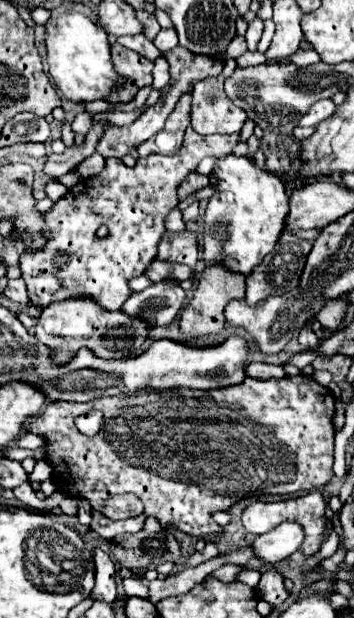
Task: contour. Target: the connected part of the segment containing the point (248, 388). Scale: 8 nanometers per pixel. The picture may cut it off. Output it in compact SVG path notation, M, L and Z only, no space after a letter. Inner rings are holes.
M297 375L297 377L283 377L283 379L253 379L247 377L241 385L235 387L225 387L225 389L213 389L213 391L197 391L197 389L173 389L173 391L165 391L165 393L155 393L151 389L137 393L137 395L129 395L129 397L101 397L101 399L91 399L87 403L69 403L69 401L53 401L49 403L37 417L33 423L29 423L29 431L35 435L45 435L47 437L47 453L49 453L49 463L53 465L53 483L73 495L73 497L85 497L91 503L91 513L97 515L101 511L101 503L109 497L109 495L125 495L125 493L133 493L143 501L145 507L145 515L153 515L155 519L161 521L161 525L173 525L189 535L195 537L209 537L217 531L223 531L221 525L217 525L211 519L213 511L227 511L233 503L237 503L243 497L249 497L247 493L271 493L269 487L271 485L279 485L283 483L283 495L285 493L309 493L315 491L317 487L325 485L331 477L333 477L333 413L335 413L335 397L333 393L319 385L313 377L307 375ZM89 409L99 409L103 411L103 425L99 435L95 437L87 437L83 435L77 427L75 427L75 417L89 411Z

